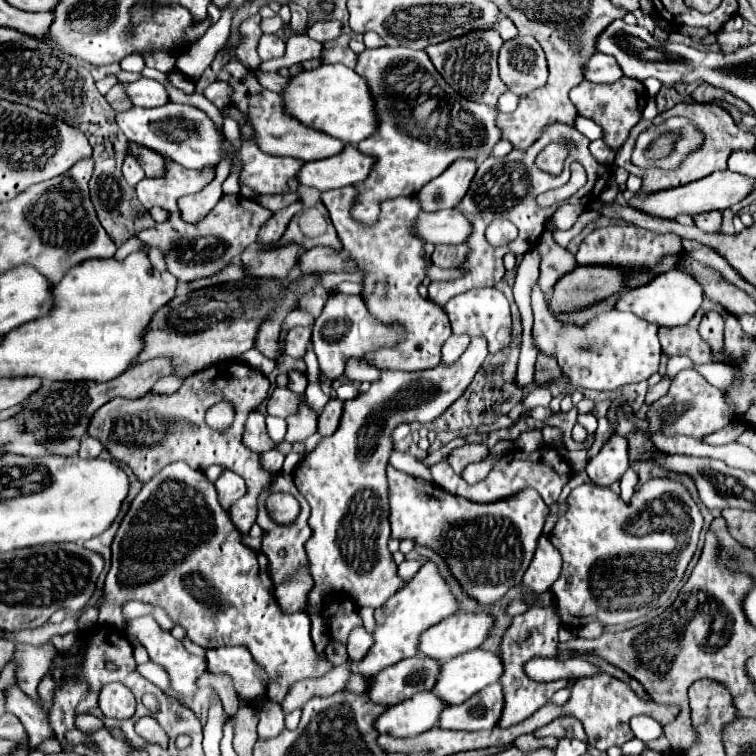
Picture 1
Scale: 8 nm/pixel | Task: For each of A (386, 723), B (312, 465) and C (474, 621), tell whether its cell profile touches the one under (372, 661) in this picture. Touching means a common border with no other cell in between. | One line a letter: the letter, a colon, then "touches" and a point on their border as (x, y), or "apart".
A: apart
B: touches (390, 597)
C: touches (432, 626)

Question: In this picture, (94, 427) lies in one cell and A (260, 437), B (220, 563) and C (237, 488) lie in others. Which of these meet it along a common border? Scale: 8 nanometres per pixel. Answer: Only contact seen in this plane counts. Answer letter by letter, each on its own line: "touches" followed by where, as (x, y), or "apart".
A: touches (243, 431)
B: touches (173, 462)
C: touches (244, 484)

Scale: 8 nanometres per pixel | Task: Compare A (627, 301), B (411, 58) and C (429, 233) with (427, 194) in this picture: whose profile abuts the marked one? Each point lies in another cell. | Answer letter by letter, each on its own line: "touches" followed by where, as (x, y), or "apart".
A: apart
B: touches (445, 170)
C: touches (438, 210)

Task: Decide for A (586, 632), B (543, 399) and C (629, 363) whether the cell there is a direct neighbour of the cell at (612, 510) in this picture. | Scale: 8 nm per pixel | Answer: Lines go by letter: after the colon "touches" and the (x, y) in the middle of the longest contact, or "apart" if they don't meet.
A: touches (591, 621)
B: apart
C: apart

